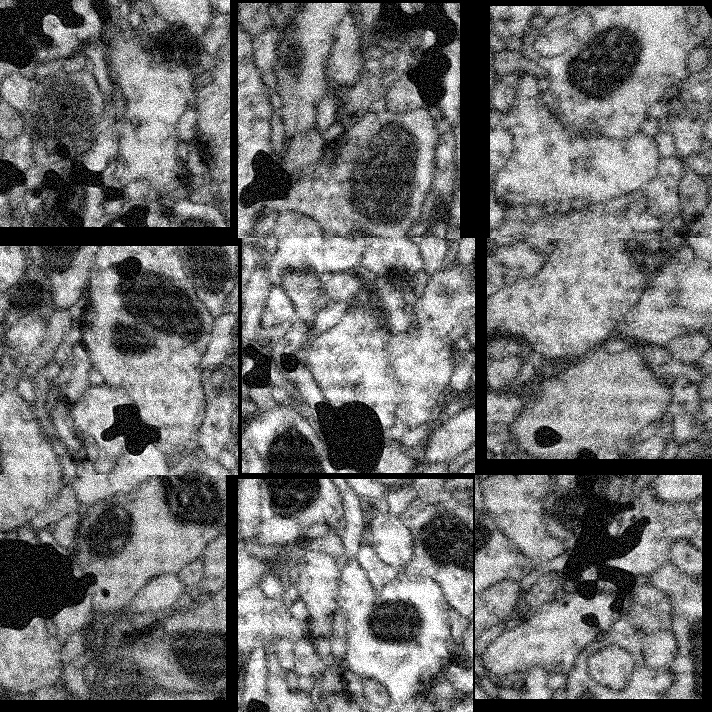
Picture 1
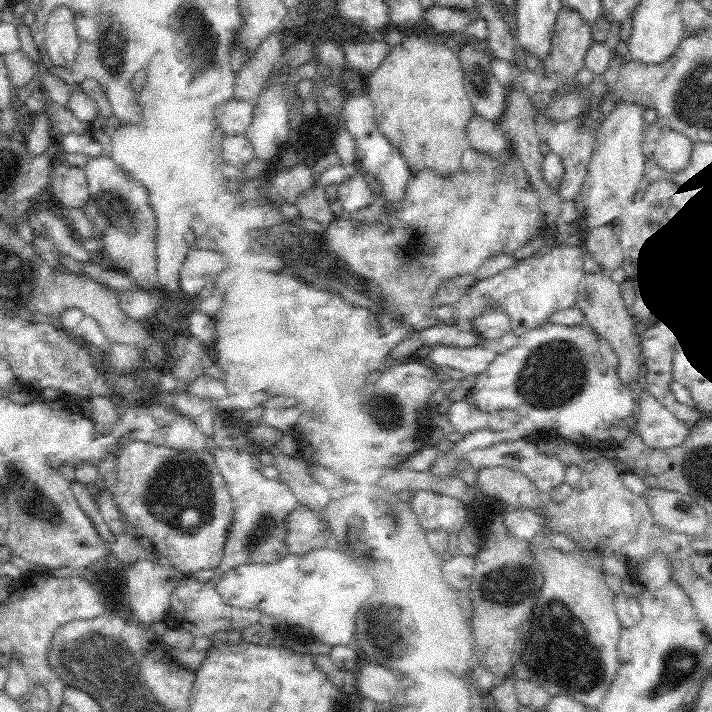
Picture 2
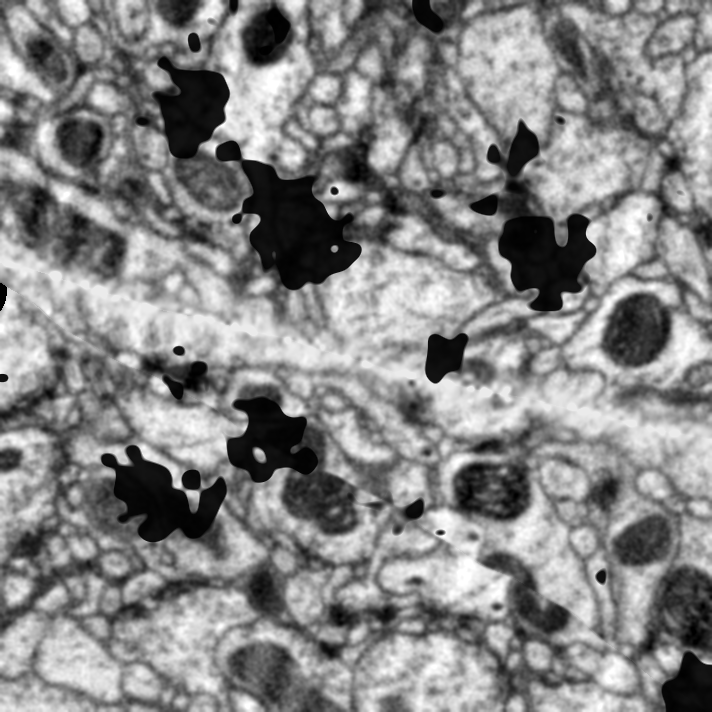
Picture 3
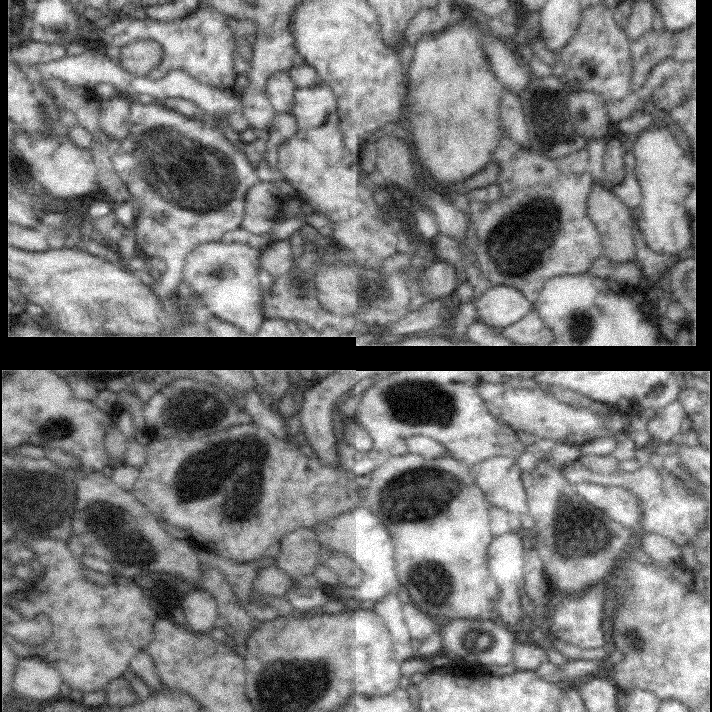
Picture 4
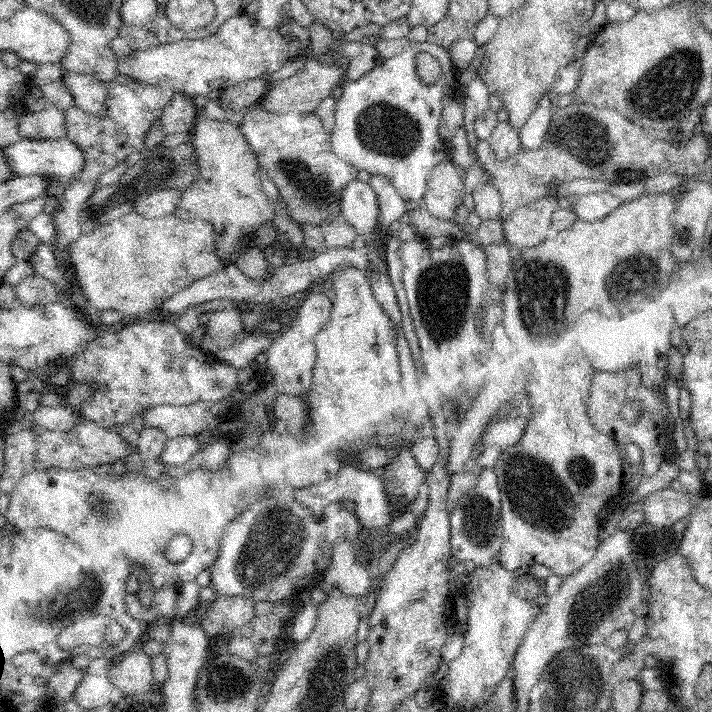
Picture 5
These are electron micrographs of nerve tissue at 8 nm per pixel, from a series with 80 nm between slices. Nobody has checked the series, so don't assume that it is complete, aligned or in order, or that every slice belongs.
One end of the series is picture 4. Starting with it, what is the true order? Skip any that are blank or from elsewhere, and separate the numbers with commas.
4, 1, 5, 3, 2

